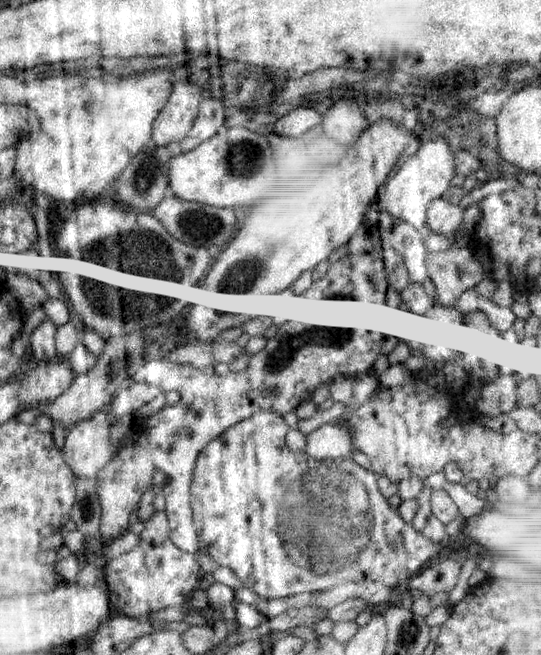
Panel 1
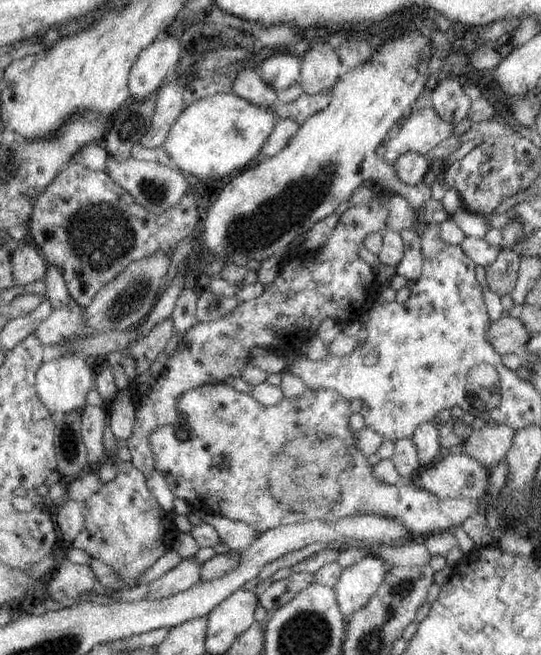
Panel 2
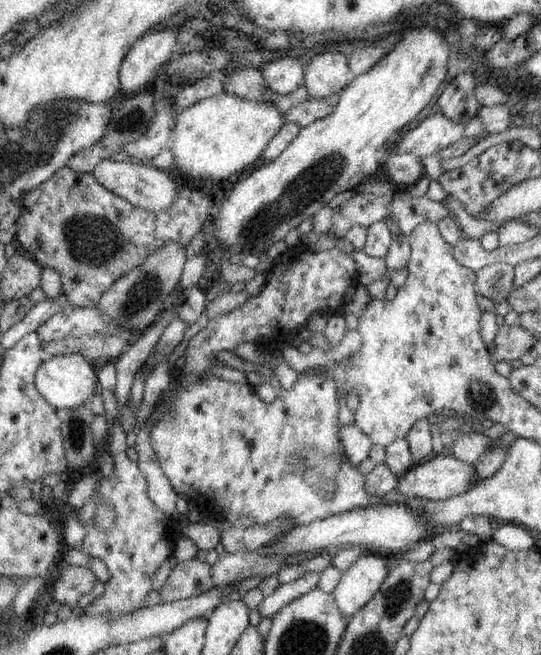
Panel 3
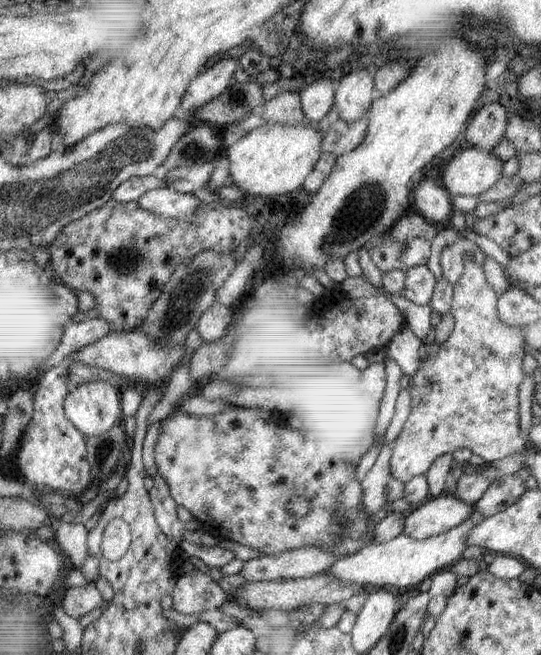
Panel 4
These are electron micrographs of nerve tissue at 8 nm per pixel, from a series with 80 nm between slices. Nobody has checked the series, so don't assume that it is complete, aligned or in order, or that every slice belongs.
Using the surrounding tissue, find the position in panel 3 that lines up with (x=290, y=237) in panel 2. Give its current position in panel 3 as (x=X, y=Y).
(x=284, y=234)

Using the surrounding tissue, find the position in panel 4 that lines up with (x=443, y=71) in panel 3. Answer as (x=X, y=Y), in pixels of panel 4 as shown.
(x=470, y=102)

